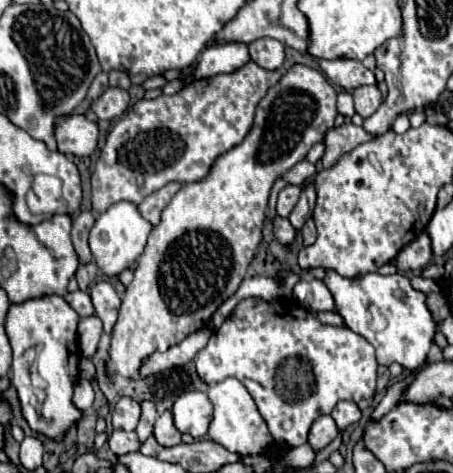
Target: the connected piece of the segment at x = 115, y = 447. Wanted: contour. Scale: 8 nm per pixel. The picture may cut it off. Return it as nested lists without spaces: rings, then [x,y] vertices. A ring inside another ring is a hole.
[[[114,430],[114,432],[108,436],[108,444],[110,444],[110,450],[112,450],[116,456],[130,454],[130,452],[136,452],[136,450],[140,448],[136,434],[134,434],[134,432],[124,432],[124,430]]]

